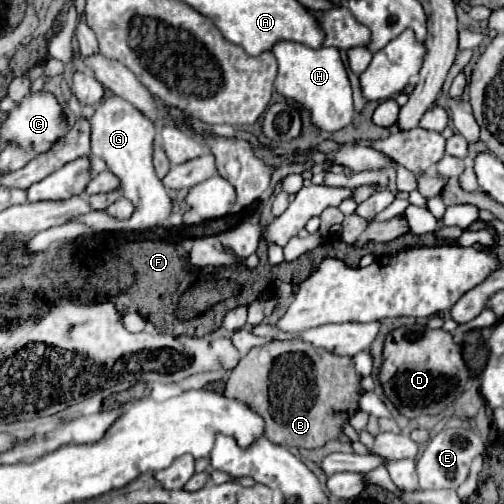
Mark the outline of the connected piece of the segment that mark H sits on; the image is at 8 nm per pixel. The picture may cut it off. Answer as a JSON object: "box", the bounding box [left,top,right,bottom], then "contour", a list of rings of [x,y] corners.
{"box":[271,41,353,131],"contour":[[[279,41],[275,43],[271,53],[277,57],[279,63],[279,73],[275,79],[277,93],[305,105],[311,111],[313,123],[323,131],[339,131],[351,123],[353,117],[351,85],[347,79],[345,65],[339,57],[339,49],[335,47],[311,49],[295,41]]]}

